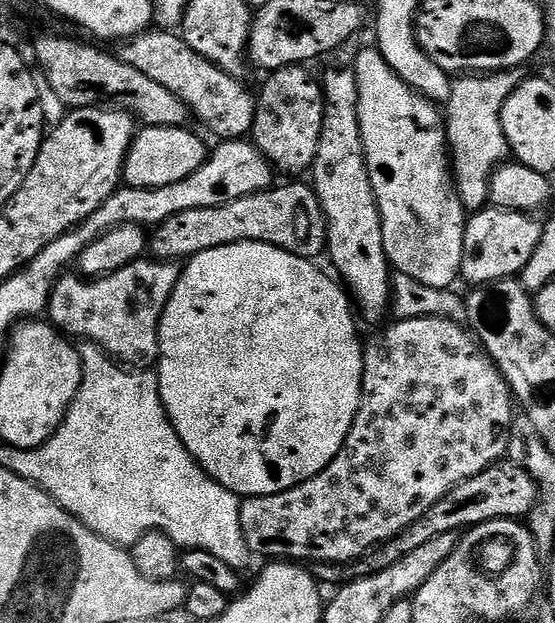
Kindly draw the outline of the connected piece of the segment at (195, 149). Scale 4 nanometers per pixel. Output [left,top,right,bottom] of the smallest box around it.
[122,126,208,187]

